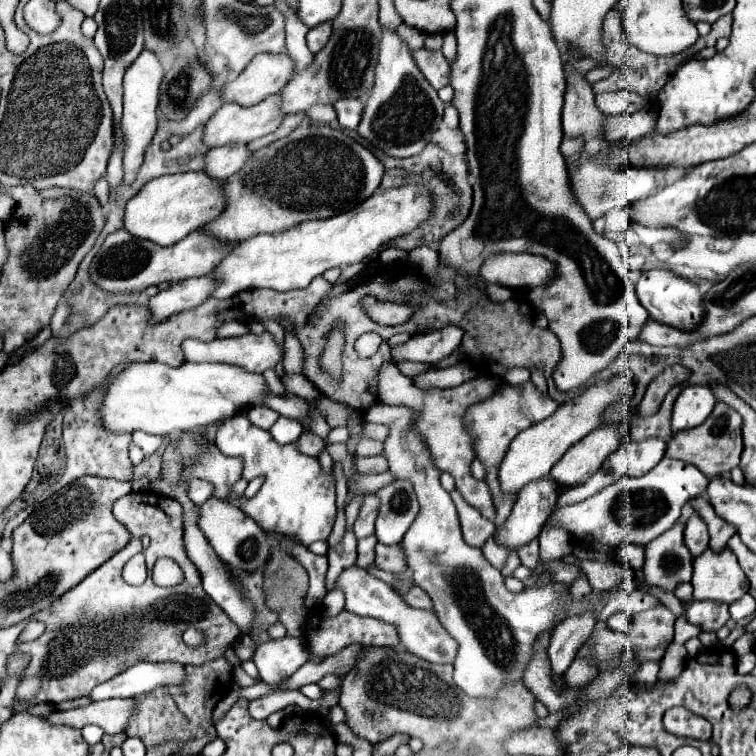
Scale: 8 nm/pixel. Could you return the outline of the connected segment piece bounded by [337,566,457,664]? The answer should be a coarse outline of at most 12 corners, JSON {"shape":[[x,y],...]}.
{"shape":[[357,566],[339,576],[345,610],[395,626],[401,644],[451,664],[457,644],[433,610],[407,606]]}

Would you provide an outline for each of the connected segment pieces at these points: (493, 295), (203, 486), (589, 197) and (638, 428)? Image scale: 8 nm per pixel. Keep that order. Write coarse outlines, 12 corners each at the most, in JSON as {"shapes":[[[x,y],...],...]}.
{"shapes":[[[487,284],[493,302],[513,298],[513,292],[501,284]],[[203,480],[189,482],[189,498],[201,506],[213,496],[213,486]],[[587,140],[569,166],[573,196],[591,220],[651,196],[663,168],[609,168]],[[669,392],[659,410],[633,422],[633,438],[671,436],[671,410],[679,392]]]}

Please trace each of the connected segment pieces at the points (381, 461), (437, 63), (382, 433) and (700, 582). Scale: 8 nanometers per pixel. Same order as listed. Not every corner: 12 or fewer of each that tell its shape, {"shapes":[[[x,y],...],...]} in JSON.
{"shapes":[[[383,454],[359,458],[359,474],[381,474],[387,470]],[[413,50],[413,60],[435,90],[449,84],[441,50]],[[367,424],[361,436],[385,440],[389,428],[385,424]],[[729,548],[693,562],[693,598],[733,604],[747,578]]]}

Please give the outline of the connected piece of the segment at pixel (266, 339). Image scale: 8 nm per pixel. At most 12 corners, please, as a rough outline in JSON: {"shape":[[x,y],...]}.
{"shape":[[273,334],[185,340],[187,362],[265,372],[283,360]]}

